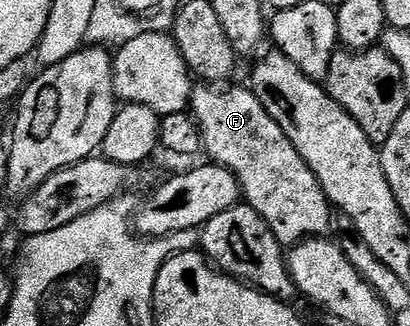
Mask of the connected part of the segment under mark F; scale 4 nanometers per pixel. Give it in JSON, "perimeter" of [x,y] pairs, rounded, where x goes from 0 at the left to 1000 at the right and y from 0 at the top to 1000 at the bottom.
{"perimeter":[[[478,261],[468,273],[468,310],[463,319],[463,350],[488,387],[488,405],[498,423],[495,472],[510,475],[510,491],[524,494],[534,509],[549,512],[561,531],[571,531],[571,543],[585,561],[585,592],[598,626],[615,632],[646,672],[649,690],[666,709],[668,727],[683,742],[693,764],[710,764],[724,745],[737,745],[746,733],[768,733],[790,727],[802,718],[800,706],[810,696],[810,660],[815,663],[815,638],[800,620],[795,592],[783,580],[776,543],[766,543],[766,531],[756,518],[756,506],[746,506],[746,494],[737,494],[737,482],[727,469],[727,457],[717,457],[717,445],[707,433],[707,420],[698,420],[698,408],[688,408],[688,396],[678,383],[678,371],[668,371],[668,359],[659,359],[649,347],[649,334],[629,310],[624,288],[602,264],[566,267],[546,261]]]}

